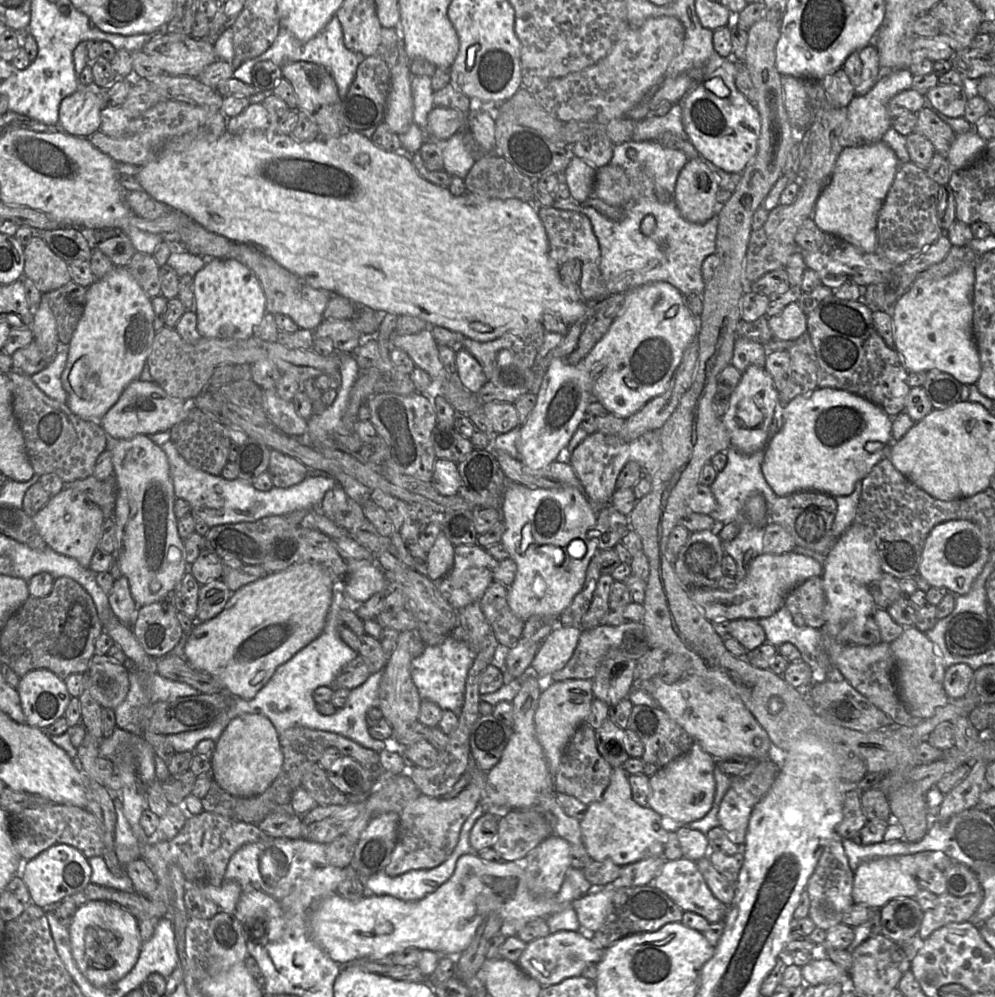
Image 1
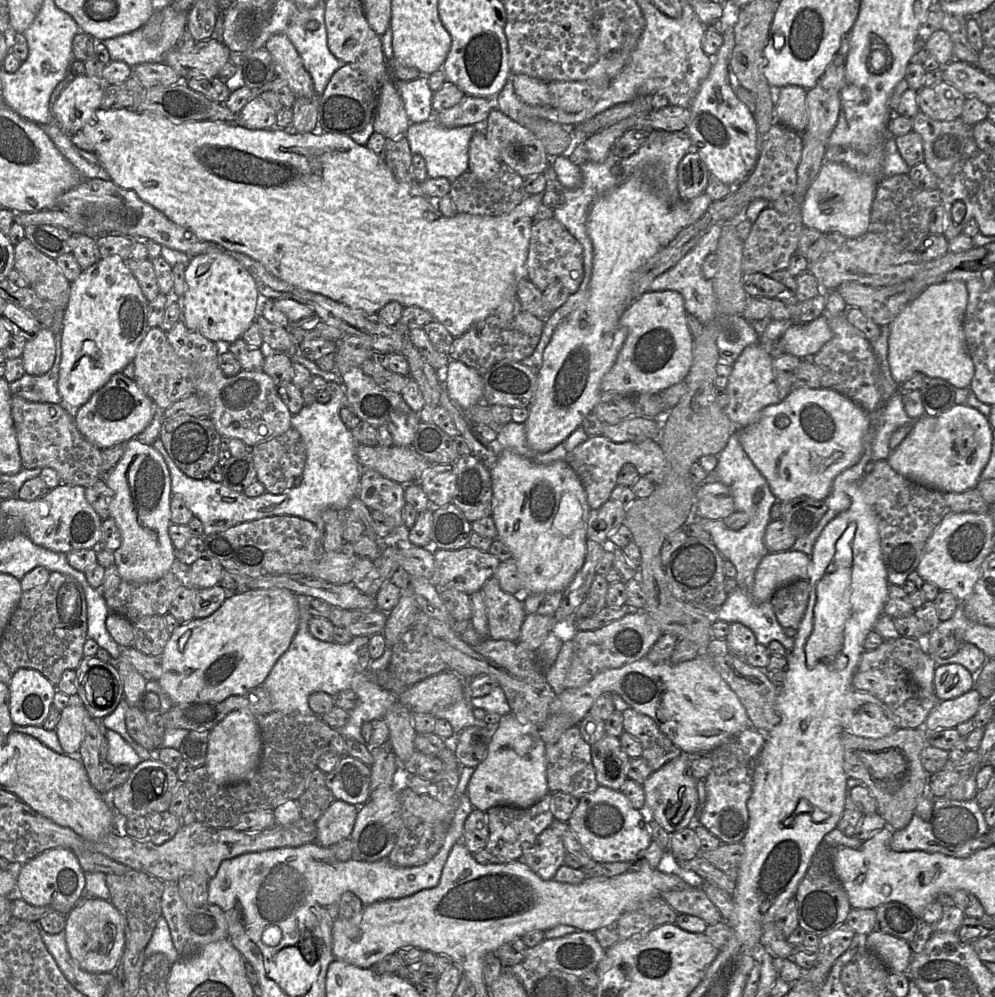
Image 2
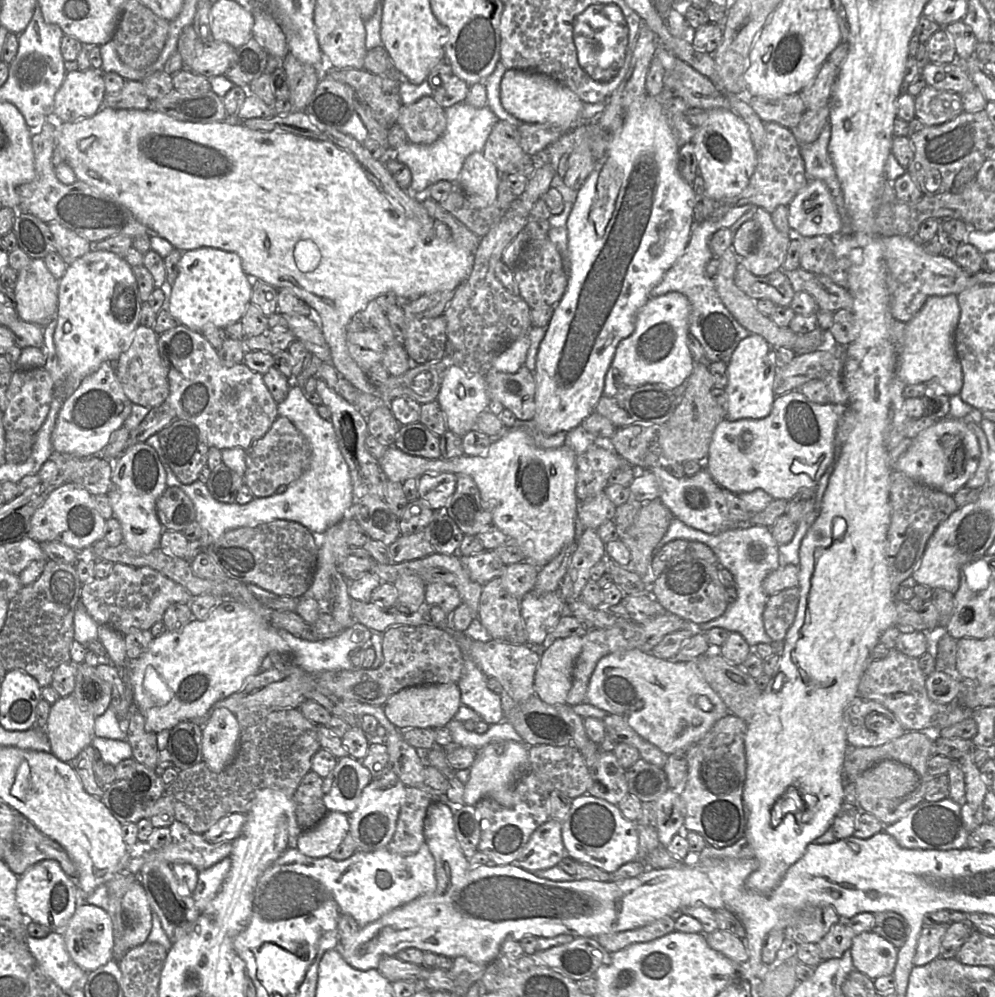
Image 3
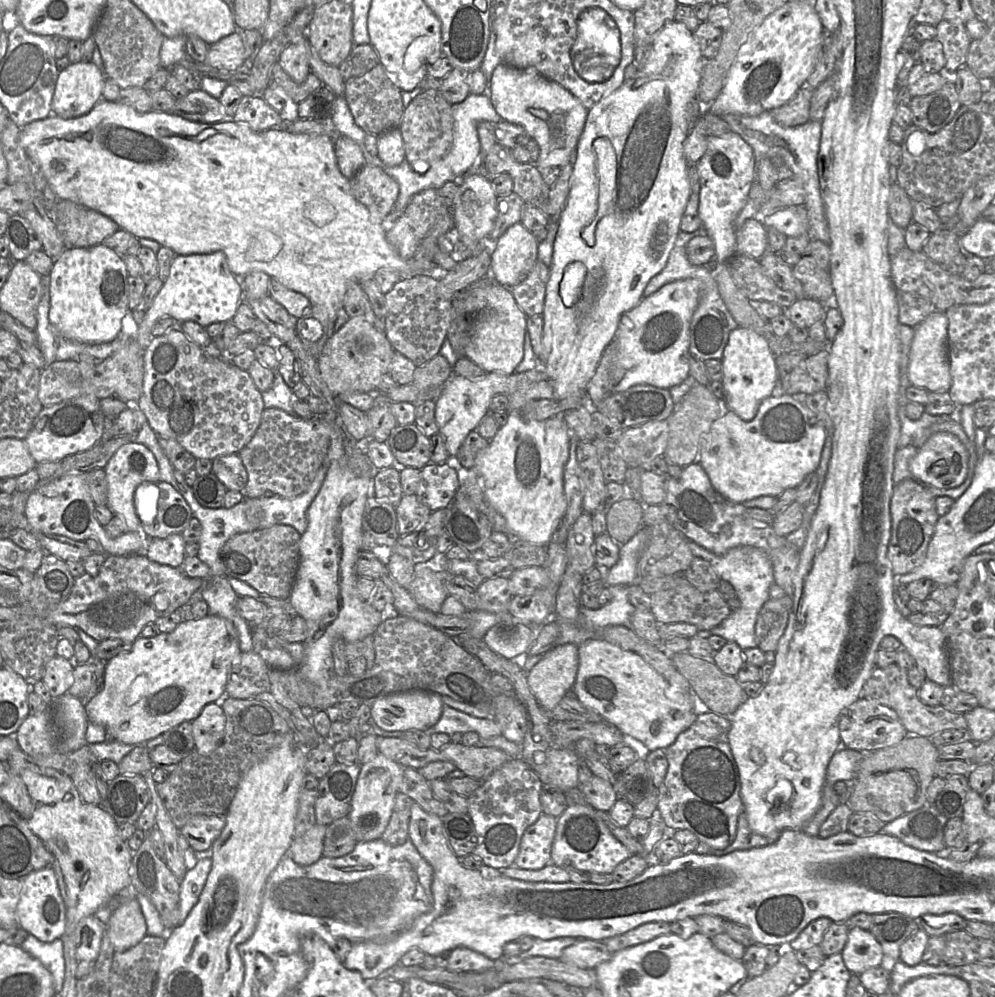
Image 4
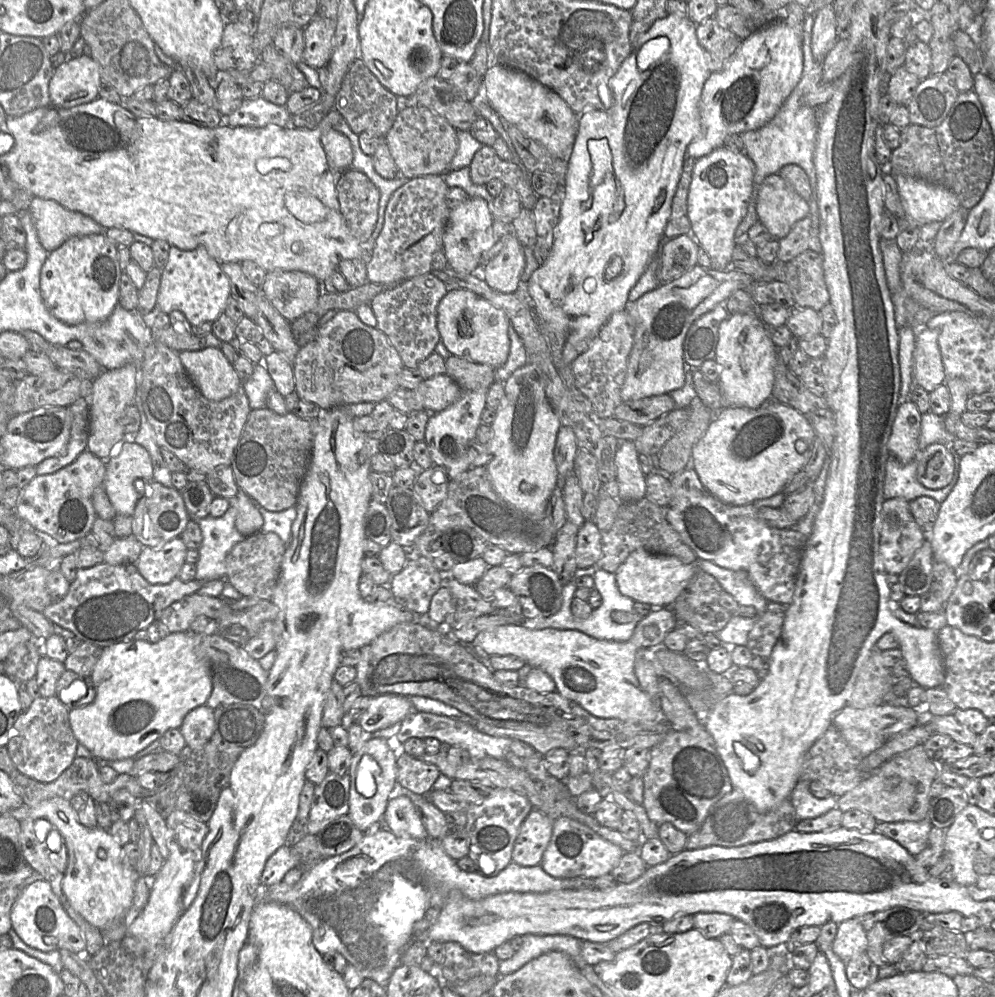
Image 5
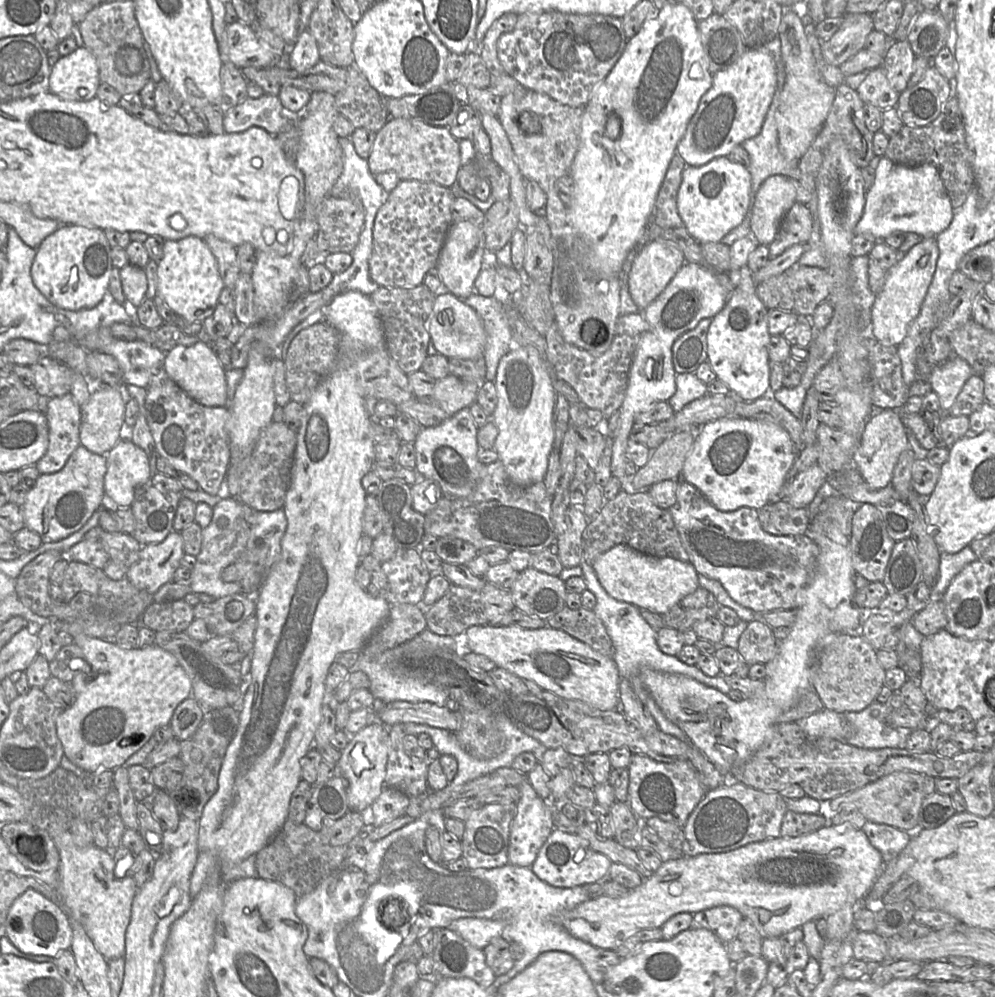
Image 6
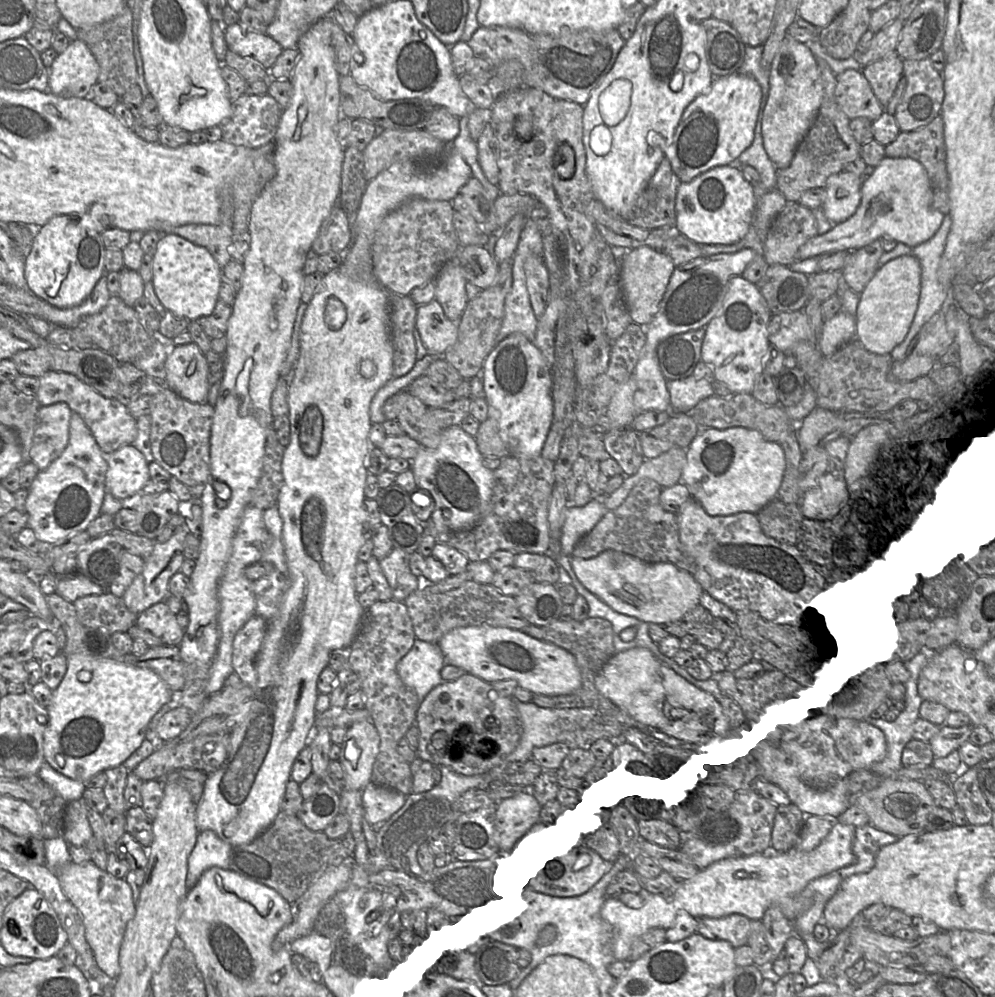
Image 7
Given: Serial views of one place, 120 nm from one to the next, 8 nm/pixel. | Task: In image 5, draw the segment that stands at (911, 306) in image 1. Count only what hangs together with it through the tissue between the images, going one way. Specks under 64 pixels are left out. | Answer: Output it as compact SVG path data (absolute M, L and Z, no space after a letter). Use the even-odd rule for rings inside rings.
M923 327L918 330L915 343L912 377L929 393L947 379L938 338L938 330Z

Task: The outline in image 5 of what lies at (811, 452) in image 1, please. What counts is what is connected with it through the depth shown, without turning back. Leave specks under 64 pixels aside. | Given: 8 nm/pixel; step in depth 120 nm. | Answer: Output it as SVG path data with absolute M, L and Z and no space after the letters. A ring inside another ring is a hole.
M770 400L758 408L726 407L714 417L692 449L691 467L703 486L721 502L741 506L771 497L782 492L785 485L810 458L816 432L806 415L776 400Z

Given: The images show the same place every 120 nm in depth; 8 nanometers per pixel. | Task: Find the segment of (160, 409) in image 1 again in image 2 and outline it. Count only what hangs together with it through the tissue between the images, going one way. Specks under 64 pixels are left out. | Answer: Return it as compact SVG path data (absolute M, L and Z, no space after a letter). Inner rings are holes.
M118 372L113 374L85 404L73 409L73 412L80 433L92 444L104 449L136 438L151 422L154 410L152 400L144 394L136 382Z

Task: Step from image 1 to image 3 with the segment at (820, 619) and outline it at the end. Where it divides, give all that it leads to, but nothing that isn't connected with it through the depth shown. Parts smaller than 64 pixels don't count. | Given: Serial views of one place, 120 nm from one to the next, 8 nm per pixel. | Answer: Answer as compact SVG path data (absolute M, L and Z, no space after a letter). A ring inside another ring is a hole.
M799 587L785 589L768 598L763 622L766 633L774 642L784 640L795 620L799 599Z

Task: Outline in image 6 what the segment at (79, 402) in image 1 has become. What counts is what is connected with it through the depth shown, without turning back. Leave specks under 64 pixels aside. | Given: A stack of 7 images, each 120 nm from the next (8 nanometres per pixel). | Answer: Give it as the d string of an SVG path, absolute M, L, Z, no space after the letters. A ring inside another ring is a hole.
M74 224L61 225L36 249L31 277L37 289L55 306L77 311L95 307L109 290L114 269L105 232Z

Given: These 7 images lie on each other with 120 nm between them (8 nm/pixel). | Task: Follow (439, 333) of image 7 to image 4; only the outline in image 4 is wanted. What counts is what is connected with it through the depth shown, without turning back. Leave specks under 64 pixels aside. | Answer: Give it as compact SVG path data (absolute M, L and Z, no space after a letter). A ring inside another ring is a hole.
M483 278L482 280L479 280L478 282L470 285L468 288L466 288L464 291L461 291L453 300L452 300L452 306L455 299L459 298L462 295L475 295L476 299L478 300L484 300L484 308L476 312L475 320L473 322L473 327L468 339L468 342L464 348L464 355L471 359L475 364L477 364L482 370L484 370L486 373L501 373L505 375L511 375L515 373L515 370L517 366L521 363L524 357L524 341L525 336L527 333L527 315L523 312L523 310L519 307L517 302L512 296L511 290L509 288L503 287L496 282L494 282L491 278Z

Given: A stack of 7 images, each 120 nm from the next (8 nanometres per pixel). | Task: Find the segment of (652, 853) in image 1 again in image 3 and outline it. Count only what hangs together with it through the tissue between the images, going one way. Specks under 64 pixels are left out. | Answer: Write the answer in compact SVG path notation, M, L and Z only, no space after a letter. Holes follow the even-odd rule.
M579 796L572 800L572 806L566 819L562 823L562 840L566 853L575 861L583 862L612 873L622 865L637 860L638 858L638 823L626 819L617 805L591 796Z

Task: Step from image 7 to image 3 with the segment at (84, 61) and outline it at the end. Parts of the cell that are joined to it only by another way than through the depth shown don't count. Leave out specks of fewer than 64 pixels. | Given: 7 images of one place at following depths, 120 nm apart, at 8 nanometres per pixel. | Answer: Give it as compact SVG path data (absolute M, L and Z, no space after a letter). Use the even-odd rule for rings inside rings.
M89 68L67 72L54 97L54 115L62 123L94 116L105 96L103 73Z

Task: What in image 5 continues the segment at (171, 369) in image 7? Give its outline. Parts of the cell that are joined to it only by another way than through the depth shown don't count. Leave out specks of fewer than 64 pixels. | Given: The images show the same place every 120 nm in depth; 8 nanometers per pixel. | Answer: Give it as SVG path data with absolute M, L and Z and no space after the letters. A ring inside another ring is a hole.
M219 348L179 352L180 361L200 393L212 401L235 394L242 380Z

